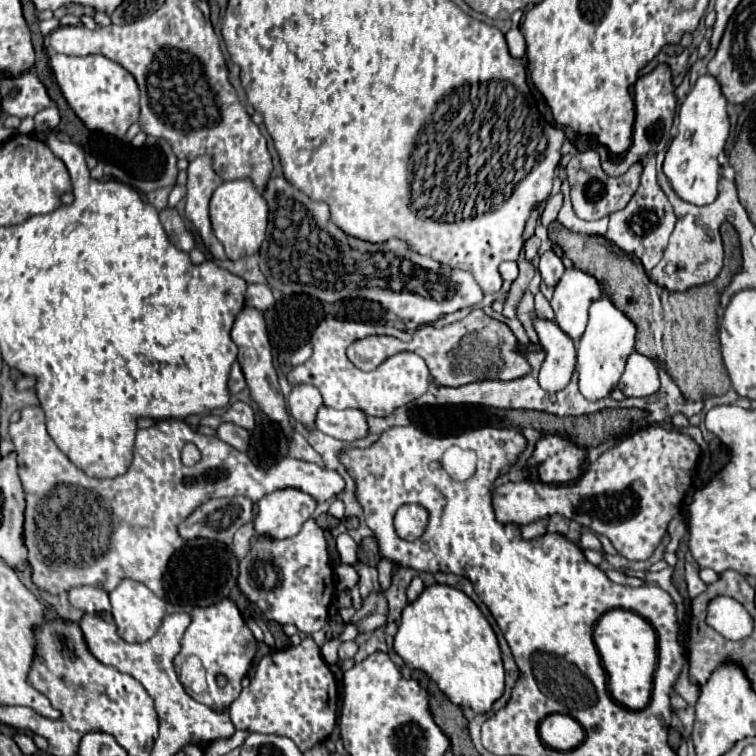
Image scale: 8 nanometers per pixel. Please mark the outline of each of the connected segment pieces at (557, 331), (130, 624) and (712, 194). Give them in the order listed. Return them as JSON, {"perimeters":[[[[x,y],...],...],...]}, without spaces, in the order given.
{"perimeters":[[[[535,318],[535,330],[545,350],[545,360],[539,370],[539,384],[547,392],[559,392],[573,376],[575,344],[555,322]]],[[[125,578],[109,596],[119,636],[127,642],[147,642],[165,618],[165,602],[141,582]]],[[[711,74],[699,76],[693,90],[687,94],[679,108],[677,136],[671,140],[663,162],[663,172],[679,198],[691,204],[711,204],[717,198],[719,184],[717,156],[723,152],[727,136],[729,136],[729,116],[727,100],[721,94],[721,86]]]]}

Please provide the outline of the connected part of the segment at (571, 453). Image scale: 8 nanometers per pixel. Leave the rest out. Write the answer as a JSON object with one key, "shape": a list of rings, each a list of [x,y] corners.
{"shape":[[[545,434],[531,456],[531,464],[537,466],[537,476],[547,484],[565,484],[577,480],[581,474],[581,464],[587,458],[587,450],[573,446],[561,436]]]}

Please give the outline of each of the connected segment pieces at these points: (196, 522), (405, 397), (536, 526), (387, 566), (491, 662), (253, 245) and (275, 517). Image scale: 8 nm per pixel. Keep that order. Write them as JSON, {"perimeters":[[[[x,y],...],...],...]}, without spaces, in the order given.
{"perimeters":[[[[245,496],[207,500],[179,526],[179,534],[185,540],[209,538],[231,544],[233,534],[253,520],[253,504]]],[[[327,315],[323,322],[317,326],[317,330],[313,332],[313,338],[311,338],[313,356],[305,364],[293,368],[287,374],[291,386],[313,384],[319,388],[323,402],[327,406],[331,406],[331,408],[357,408],[357,410],[363,410],[367,416],[387,416],[395,408],[399,408],[401,404],[407,404],[411,400],[419,398],[431,382],[429,368],[421,356],[417,356],[413,352],[399,352],[399,354],[387,358],[381,366],[377,366],[371,372],[363,372],[349,362],[349,358],[345,356],[345,350],[349,348],[349,344],[359,340],[359,338],[371,336],[371,334],[387,334],[387,336],[395,336],[399,340],[411,338],[409,332],[403,332],[397,328]]],[[[547,516],[547,518],[541,518],[539,522],[533,522],[533,524],[523,526],[523,528],[521,528],[521,534],[523,534],[523,538],[527,538],[527,540],[537,538],[537,536],[541,536],[541,534],[547,530],[547,524],[549,524],[549,516]]],[[[381,558],[381,562],[377,564],[377,568],[379,568],[379,584],[381,584],[381,588],[385,590],[385,588],[389,588],[391,572],[393,572],[395,564],[393,564],[393,562],[389,562],[387,558]]],[[[433,584],[425,588],[415,602],[407,604],[403,610],[399,630],[395,634],[393,648],[407,666],[423,670],[455,706],[461,706],[461,708],[469,706],[477,714],[487,714],[493,702],[503,696],[505,670],[501,662],[497,636],[491,624],[487,622],[487,618],[483,616],[483,612],[477,608],[477,604],[457,588],[451,588],[445,584]]],[[[249,178],[223,182],[211,198],[211,224],[215,236],[225,246],[225,254],[229,260],[239,260],[241,256],[251,256],[259,250],[265,234],[267,234],[267,202],[263,194],[255,188]]],[[[285,488],[267,494],[257,502],[257,506],[259,512],[253,522],[255,536],[283,540],[301,530],[303,522],[311,518],[317,502],[301,490]]]]}

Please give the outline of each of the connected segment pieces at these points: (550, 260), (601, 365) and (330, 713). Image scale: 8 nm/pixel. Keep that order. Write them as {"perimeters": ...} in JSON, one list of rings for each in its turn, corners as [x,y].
{"perimeters":[[[[549,250],[549,252],[545,252],[545,254],[539,258],[537,270],[539,270],[543,282],[545,282],[549,288],[553,288],[555,282],[559,282],[559,278],[563,276],[565,266],[563,266],[561,258],[559,258],[553,250]]],[[[601,298],[593,302],[589,308],[587,330],[577,344],[579,390],[587,400],[595,402],[599,398],[607,398],[611,390],[617,388],[627,358],[633,352],[633,346],[635,346],[635,324],[621,310],[617,310],[611,300]]],[[[311,636],[299,646],[267,654],[257,664],[255,676],[229,706],[237,730],[277,734],[291,738],[301,752],[331,736],[337,722],[337,680]]]]}

